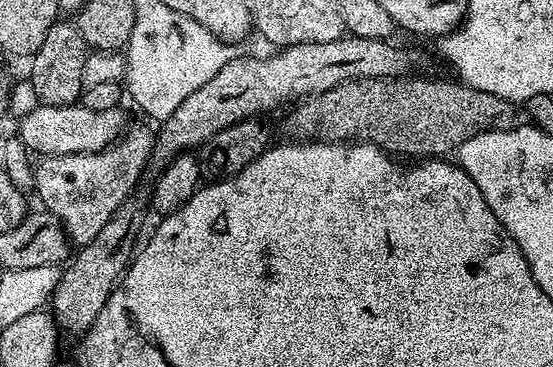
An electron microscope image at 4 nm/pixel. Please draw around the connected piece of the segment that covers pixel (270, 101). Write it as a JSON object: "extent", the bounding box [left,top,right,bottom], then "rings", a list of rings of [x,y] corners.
{"extent":[148,35,422,173],"rings":[[[350,35],[349,37],[343,37],[336,41],[324,41],[323,43],[309,43],[308,45],[292,45],[291,47],[284,47],[275,50],[274,55],[270,55],[267,59],[238,59],[238,57],[231,58],[228,65],[224,65],[224,69],[220,69],[220,73],[216,73],[216,77],[212,77],[212,81],[208,81],[204,85],[200,85],[200,89],[196,89],[196,93],[192,93],[192,97],[184,97],[184,101],[180,101],[180,106],[176,109],[176,113],[172,113],[168,118],[161,120],[159,131],[156,131],[154,135],[154,149],[150,152],[150,161],[148,164],[151,172],[157,173],[162,171],[170,163],[170,160],[175,159],[178,155],[189,152],[191,149],[197,149],[202,146],[203,143],[208,141],[208,137],[216,137],[216,133],[220,133],[224,129],[228,129],[228,125],[236,125],[244,119],[251,119],[253,117],[261,116],[261,111],[270,111],[273,107],[278,107],[281,103],[289,104],[291,101],[301,100],[303,97],[309,97],[311,95],[318,95],[321,91],[327,91],[332,89],[336,85],[340,85],[344,81],[349,79],[396,79],[399,77],[406,77],[411,74],[410,71],[414,65],[421,61],[422,55],[418,51],[405,52],[402,48],[397,47],[394,41],[387,41],[384,39],[365,39],[364,37],[356,37]]]}

